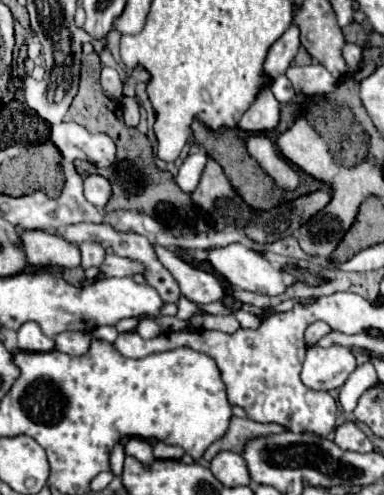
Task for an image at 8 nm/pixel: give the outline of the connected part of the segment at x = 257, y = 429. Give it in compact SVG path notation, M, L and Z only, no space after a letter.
M231 416L231 422L229 422L229 428L227 428L227 434L223 434L223 438L219 438L219 442L213 442L203 458L205 460L213 460L217 452L221 450L231 450L231 452L243 452L243 444L249 440L249 438L255 438L255 436L267 436L267 434L275 434L275 432L283 432L285 428L279 426L279 424L259 424L259 422L253 422L249 418L237 418L237 416Z

